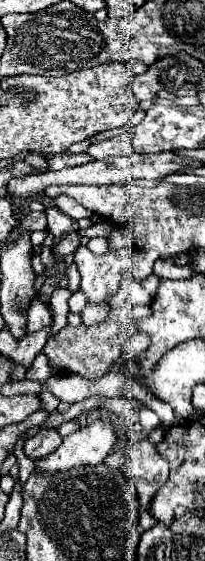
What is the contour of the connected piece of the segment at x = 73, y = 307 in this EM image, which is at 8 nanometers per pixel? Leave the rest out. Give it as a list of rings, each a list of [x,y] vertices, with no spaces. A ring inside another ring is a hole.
[[[81,289],[76,291],[70,297],[68,304],[70,304],[70,312],[80,314],[85,307],[85,303],[87,303],[87,299],[85,299],[85,294]]]

